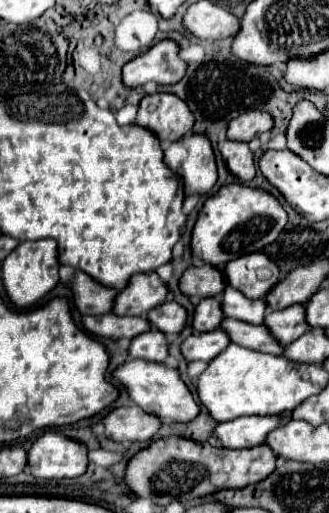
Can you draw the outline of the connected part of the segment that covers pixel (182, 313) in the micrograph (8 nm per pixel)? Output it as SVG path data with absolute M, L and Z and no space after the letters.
M164 302L148 312L148 320L164 334L178 334L186 324L186 310L178 302Z

